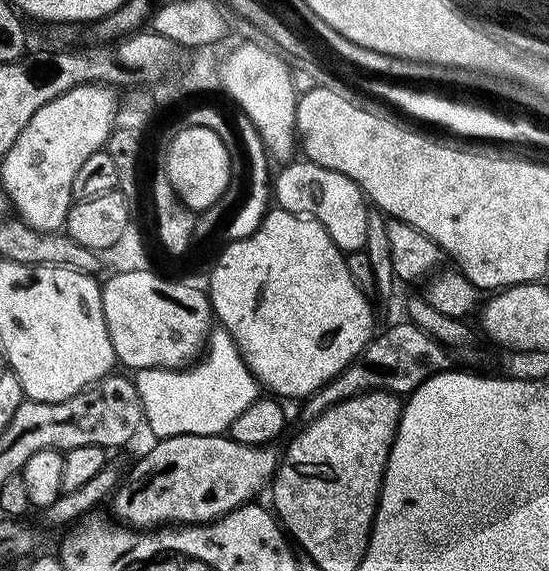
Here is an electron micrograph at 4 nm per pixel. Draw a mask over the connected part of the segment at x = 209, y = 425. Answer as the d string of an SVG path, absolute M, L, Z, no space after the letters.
M222 329L214 330L208 336L204 355L191 366L184 369L147 367L134 374L135 388L141 397L143 418L146 426L159 439L168 439L174 435L221 435L230 428L240 413L245 413L255 399L260 398L261 388L255 376L240 357L231 335Z

